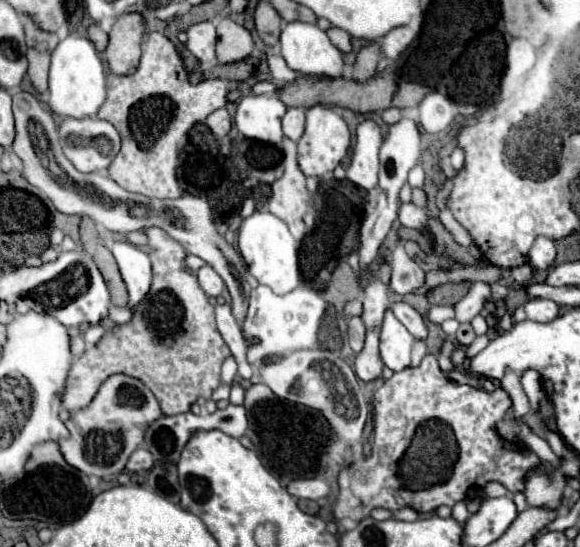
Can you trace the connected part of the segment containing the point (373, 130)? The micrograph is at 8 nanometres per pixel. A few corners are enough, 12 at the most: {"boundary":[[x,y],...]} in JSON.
{"boundary":[[358,125],[346,177],[366,191],[378,185],[382,131]]}

